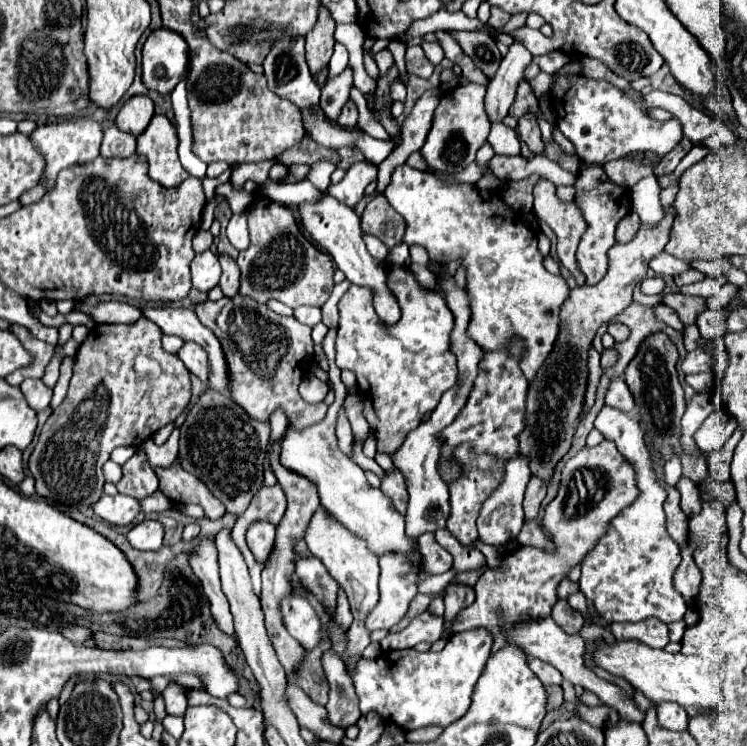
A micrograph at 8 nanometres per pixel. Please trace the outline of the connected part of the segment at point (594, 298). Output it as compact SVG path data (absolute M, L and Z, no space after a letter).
M673 208L665 210L665 218L663 218L663 222L659 226L655 226L655 228L641 226L637 236L629 244L615 244L609 250L609 270L607 270L605 278L599 284L595 284L595 286L573 288L569 300L563 304L563 308L561 308L559 338L557 338L557 344L555 344L553 352L549 354L549 358L545 360L543 368L539 370L537 378L529 386L529 392L527 392L527 412L525 412L527 426L521 432L521 436L519 436L519 446L521 446L519 454L527 456L531 460L533 476L549 480L551 474L553 474L555 464L567 454L567 450L571 446L571 440L573 440L573 432L577 428L577 418L579 418L579 412L581 412L581 406L583 406L583 394L585 394L585 386L587 386L587 350L591 348L593 336L595 336L595 332L603 324L609 324L617 314L621 314L631 304L631 294L633 294L635 284L641 282L647 276L651 258L661 254L665 244L667 244L667 240L669 240L671 222L673 222Z

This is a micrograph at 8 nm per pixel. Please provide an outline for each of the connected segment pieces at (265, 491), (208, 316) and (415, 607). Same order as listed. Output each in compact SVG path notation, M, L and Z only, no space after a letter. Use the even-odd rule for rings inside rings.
M263 486L263 488L253 496L249 508L239 516L239 520L237 520L237 524L235 524L233 532L231 532L235 544L242 552L244 560L249 567L253 591L259 598L261 596L261 572L263 566L255 560L247 546L245 538L247 526L249 526L253 520L267 520L267 522L271 522L273 526L277 526L277 524L281 522L283 514L285 514L285 494L283 494L283 490L281 490L279 486L273 486L273 488Z
M241 294L221 298L217 302L207 300L195 308L195 314L201 324L219 338L231 376L229 392L249 416L269 422L271 414L281 408L293 428L307 428L309 424L317 424L317 420L325 418L327 404L307 404L297 392L299 382L305 378L313 362L309 326L301 324L295 316L281 316L265 304L257 304L255 300L249 300L249 296ZM297 412L299 420L295 420Z
M417 594L417 596L411 600L411 606L409 606L407 614L403 617L399 624L395 624L395 626L393 626L389 632L399 632L406 628L410 624L411 620L415 618L415 616L427 610L427 606L429 606L429 602L431 602L433 598L435 598L433 594L431 594L431 596L425 596L425 594Z

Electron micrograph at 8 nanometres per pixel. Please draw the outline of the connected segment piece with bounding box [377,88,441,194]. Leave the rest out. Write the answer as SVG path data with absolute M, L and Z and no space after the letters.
M429 88L427 92L423 92L423 96L415 102L411 114L403 120L401 124L401 144L391 152L391 156L379 164L379 176L377 176L377 194L381 194L385 190L385 186L389 184L391 172L395 166L403 164L407 160L409 154L417 152L427 138L427 132L431 128L431 118L433 118L433 110L439 104L439 88Z

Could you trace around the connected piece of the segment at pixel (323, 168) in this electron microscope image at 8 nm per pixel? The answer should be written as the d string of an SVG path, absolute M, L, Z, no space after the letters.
M321 160L321 162L317 162L317 164L311 166L311 172L309 172L307 180L311 180L313 186L317 186L321 192L325 192L327 186L329 186L329 182L331 182L329 176L333 174L333 170L335 170L335 164L333 162Z

